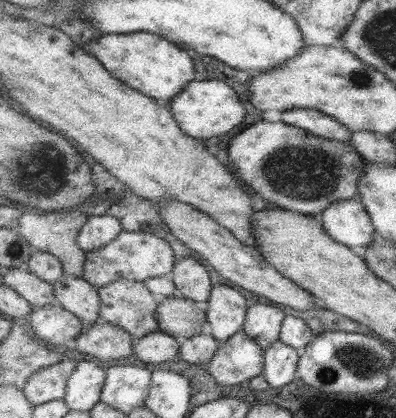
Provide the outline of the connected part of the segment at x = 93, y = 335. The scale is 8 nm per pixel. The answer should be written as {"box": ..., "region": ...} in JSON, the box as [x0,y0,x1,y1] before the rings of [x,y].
{"box":[71,321,134,360],"region":[[[108,321],[87,325],[71,349],[97,357],[99,360],[123,359],[133,353],[134,338],[129,331]]]}

